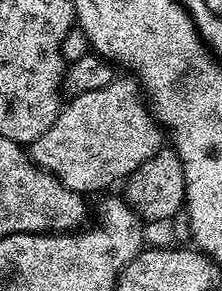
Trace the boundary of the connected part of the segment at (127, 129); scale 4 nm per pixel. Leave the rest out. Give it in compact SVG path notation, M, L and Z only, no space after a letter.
M116 76L102 88L84 90L81 94L69 97L54 124L50 124L50 128L46 128L46 132L42 132L42 136L38 136L38 140L30 144L32 161L74 192L85 196L99 195L104 192L99 190L104 190L115 182L123 183L129 174L146 164L146 160L150 160L150 156L157 154L165 145L165 131L146 105L139 81L132 76L124 77L128 78Z

